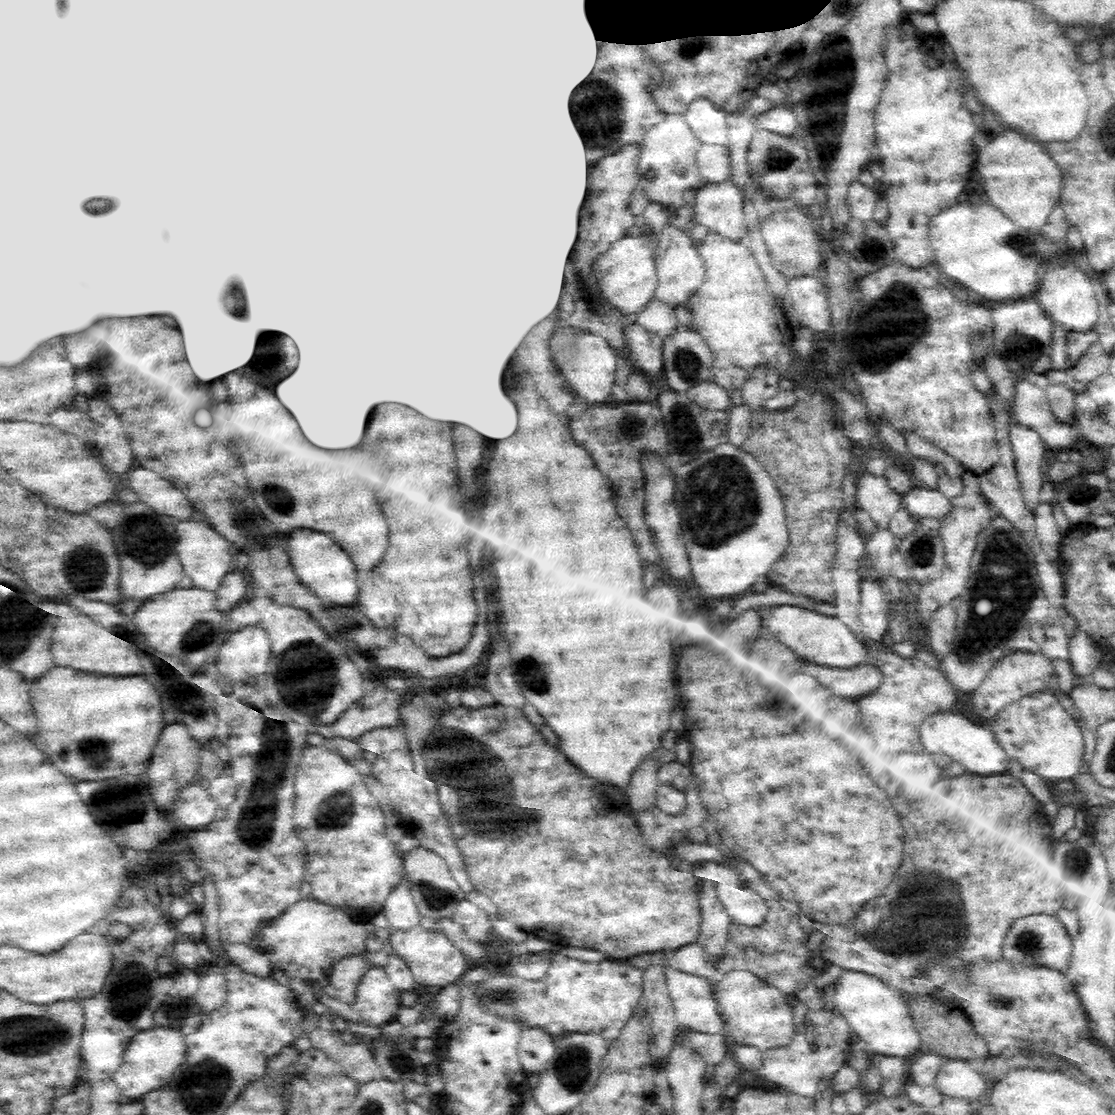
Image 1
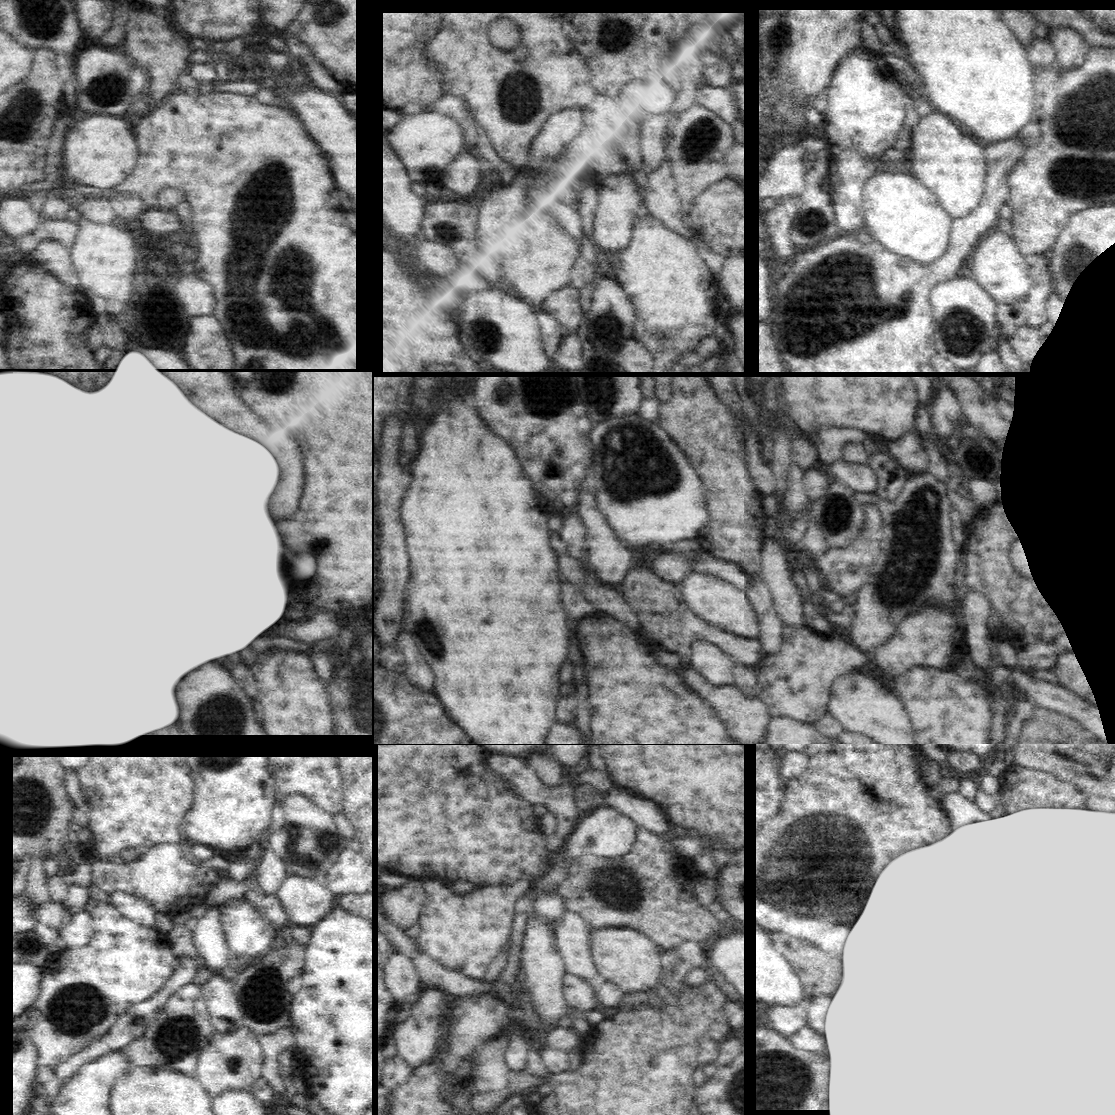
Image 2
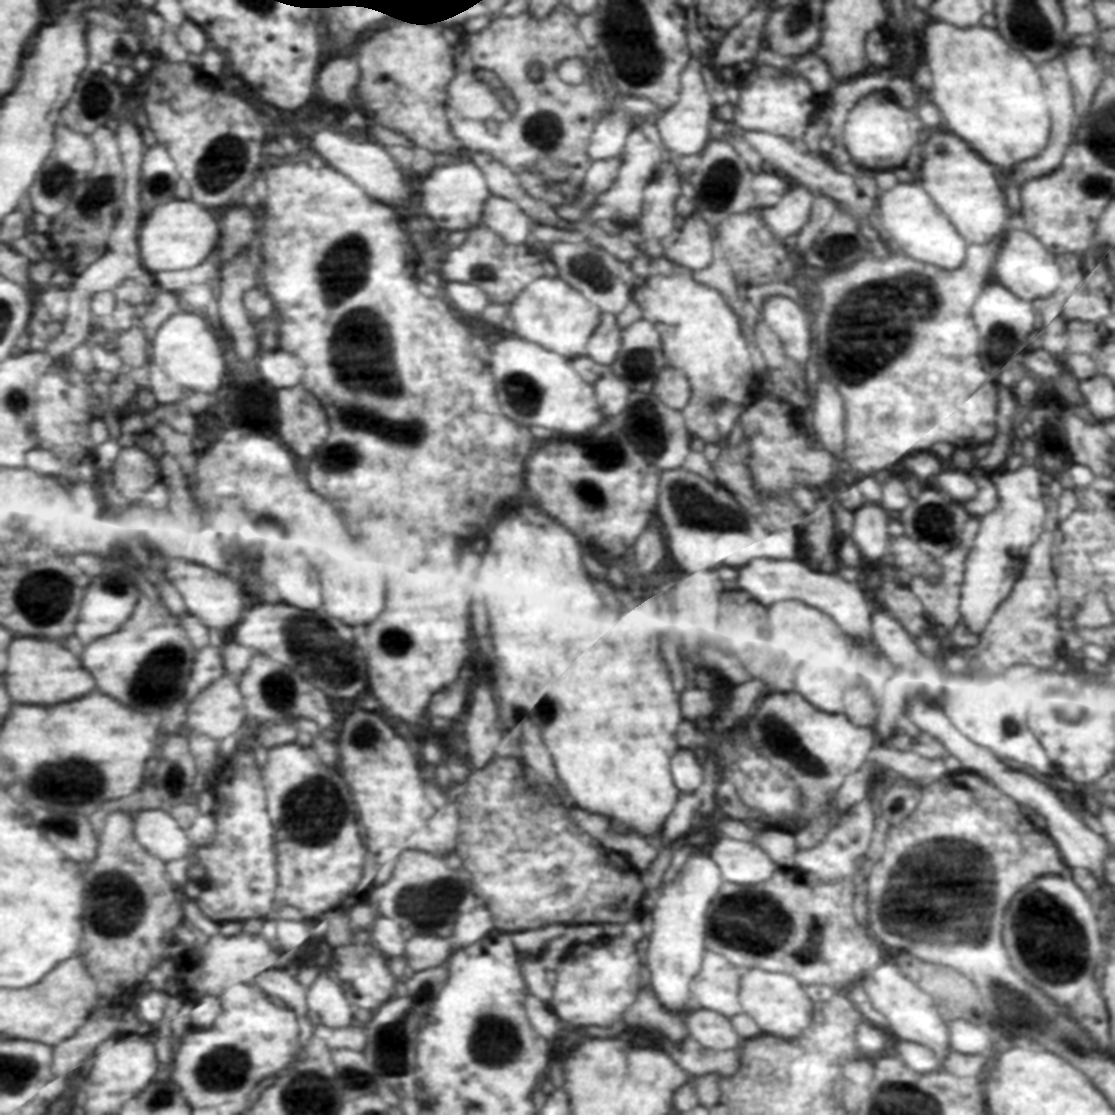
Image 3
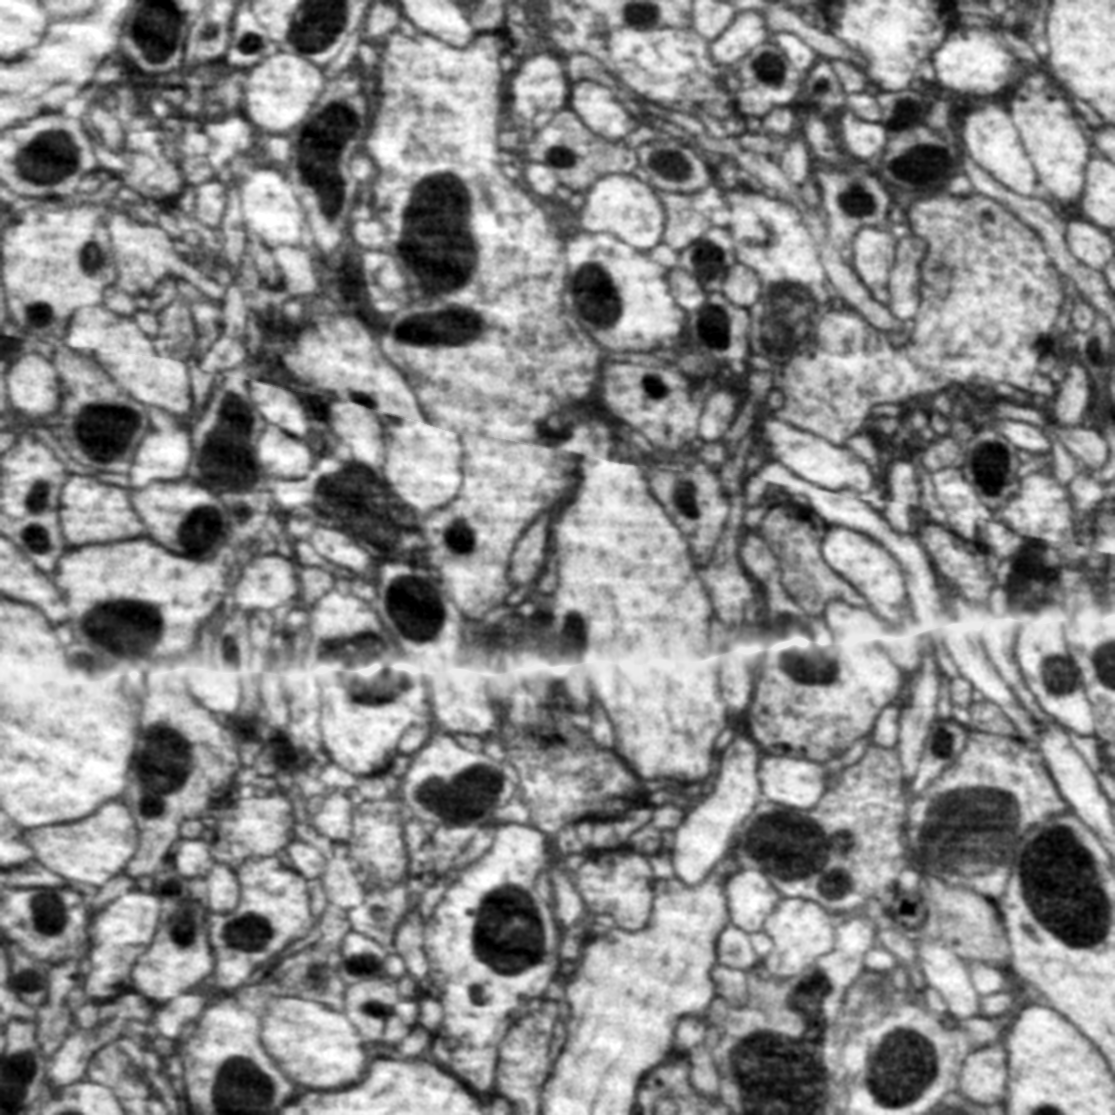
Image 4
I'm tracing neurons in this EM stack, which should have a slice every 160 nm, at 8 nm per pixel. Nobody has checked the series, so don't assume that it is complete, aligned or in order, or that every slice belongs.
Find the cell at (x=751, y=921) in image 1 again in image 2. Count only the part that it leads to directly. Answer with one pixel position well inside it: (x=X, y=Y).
(x=604, y=832)

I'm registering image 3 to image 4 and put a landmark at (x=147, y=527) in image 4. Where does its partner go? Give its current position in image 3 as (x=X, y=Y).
(x=87, y=685)

